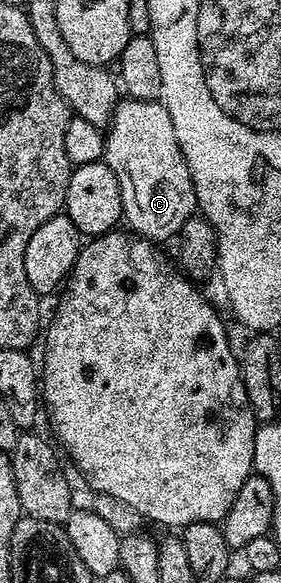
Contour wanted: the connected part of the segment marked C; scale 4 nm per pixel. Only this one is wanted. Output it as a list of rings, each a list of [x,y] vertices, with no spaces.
[[[129,98],[119,99],[118,104],[114,107],[114,116],[111,118],[108,127],[105,129],[106,134],[106,155],[104,162],[116,174],[116,182],[120,186],[120,198],[122,199],[122,214],[129,231],[142,236],[145,240],[151,242],[162,242],[158,240],[173,241],[178,236],[181,227],[184,226],[191,216],[195,215],[198,199],[196,190],[192,186],[192,174],[188,174],[188,166],[184,162],[184,154],[180,150],[180,142],[176,142],[176,130],[172,130],[172,118],[168,114],[165,104],[157,100],[132,100]]]

